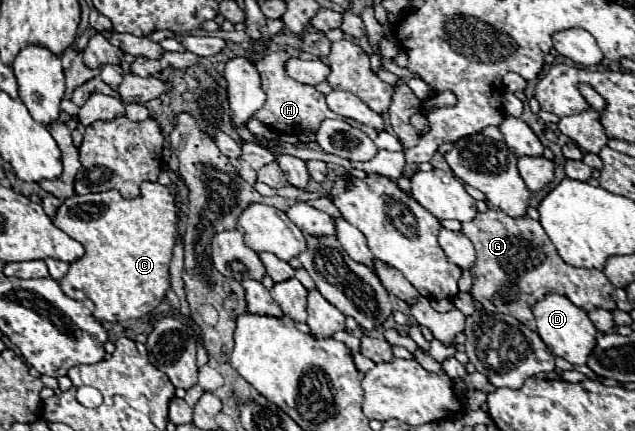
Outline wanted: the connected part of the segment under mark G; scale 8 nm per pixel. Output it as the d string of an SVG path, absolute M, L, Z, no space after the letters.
M489 209L485 213L477 213L477 217L469 223L463 223L463 235L471 239L477 251L477 261L473 265L473 287L469 295L483 305L485 311L507 313L519 319L529 329L535 329L531 307L541 301L541 293L559 293L565 295L573 305L583 311L591 309L607 309L615 311L613 301L613 285L599 269L575 269L567 265L551 239L543 231L539 221L529 217L513 219L507 217L499 209Z

